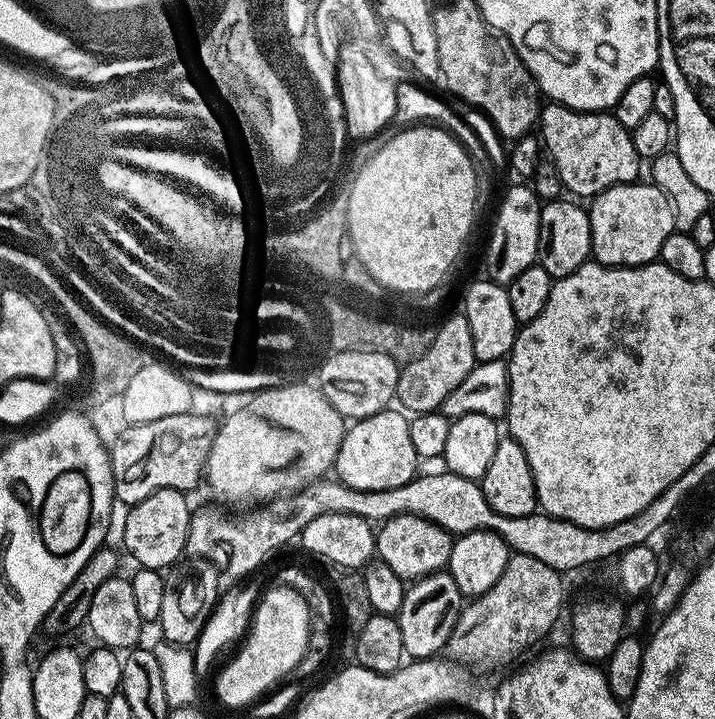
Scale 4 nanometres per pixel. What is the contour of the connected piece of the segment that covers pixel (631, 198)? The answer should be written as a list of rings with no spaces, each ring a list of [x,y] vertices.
[[[652,182],[640,183],[614,184],[591,201],[592,208],[587,209],[587,214],[592,235],[592,256],[595,263],[607,264],[610,268],[637,268],[640,264],[659,261],[662,246],[676,227],[675,214],[668,196],[661,188]]]

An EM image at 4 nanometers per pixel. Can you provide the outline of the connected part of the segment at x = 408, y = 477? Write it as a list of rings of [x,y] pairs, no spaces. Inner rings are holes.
[[[392,411],[357,420],[345,431],[334,465],[341,484],[363,492],[385,492],[410,482],[417,475],[418,457],[410,442],[409,417],[403,411]]]

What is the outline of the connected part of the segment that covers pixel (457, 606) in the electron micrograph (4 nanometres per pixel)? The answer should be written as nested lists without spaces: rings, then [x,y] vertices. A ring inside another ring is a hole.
[[[447,570],[432,572],[413,580],[405,587],[402,606],[398,613],[402,630],[402,646],[413,661],[435,657],[435,652],[444,652],[448,639],[460,617],[462,593]]]

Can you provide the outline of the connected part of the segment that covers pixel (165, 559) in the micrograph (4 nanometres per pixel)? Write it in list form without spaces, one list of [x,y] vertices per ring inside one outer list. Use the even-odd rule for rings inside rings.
[[[163,488],[142,502],[127,509],[128,517],[124,520],[124,544],[128,552],[141,568],[164,570],[188,548],[188,527],[192,521],[192,512],[188,508],[189,497],[173,488]]]

